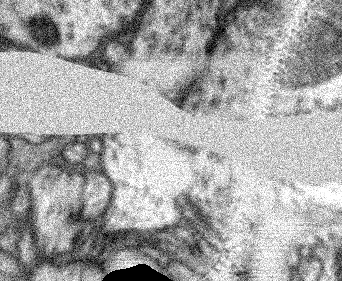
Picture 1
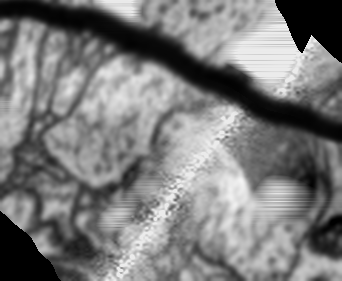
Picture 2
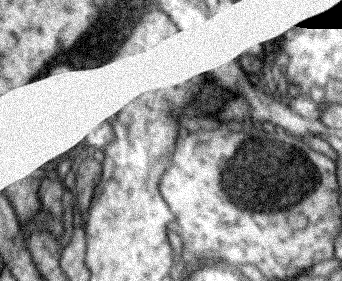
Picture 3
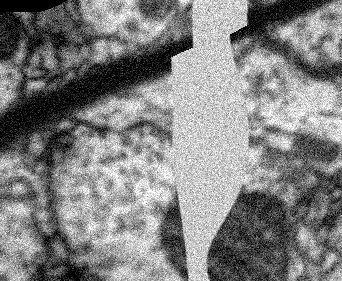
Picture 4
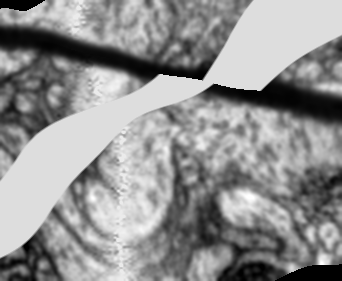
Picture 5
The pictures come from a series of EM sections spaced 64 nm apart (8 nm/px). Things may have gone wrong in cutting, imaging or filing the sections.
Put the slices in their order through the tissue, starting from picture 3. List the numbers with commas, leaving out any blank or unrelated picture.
3, 2, 5, 1, 4

